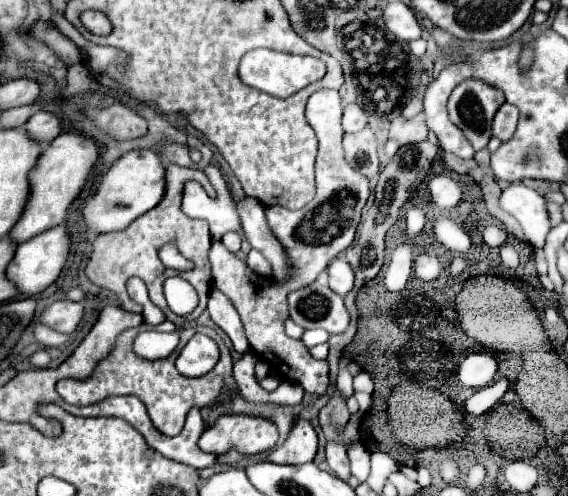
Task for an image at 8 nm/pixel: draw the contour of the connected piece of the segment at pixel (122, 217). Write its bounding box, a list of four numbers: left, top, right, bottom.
[83,149,165,233]

